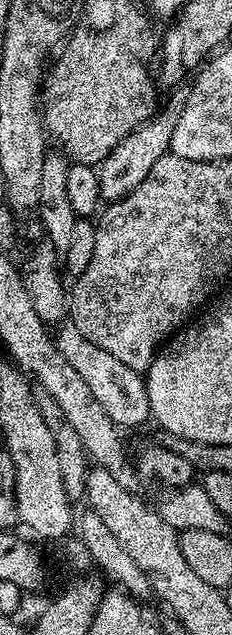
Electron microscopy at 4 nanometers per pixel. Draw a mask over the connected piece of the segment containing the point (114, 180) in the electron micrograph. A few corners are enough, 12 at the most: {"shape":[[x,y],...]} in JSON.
{"shape":[[171,101],[133,130],[98,165],[104,201],[145,182],[153,162],[168,155],[187,101]]}

